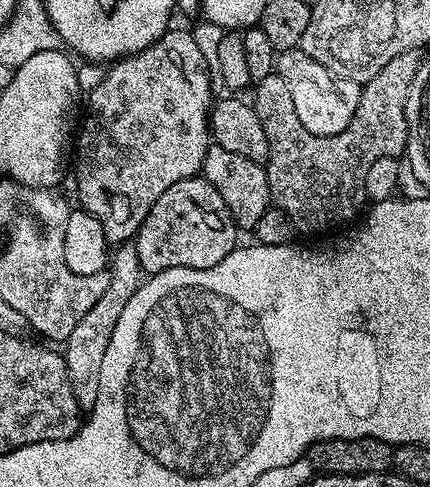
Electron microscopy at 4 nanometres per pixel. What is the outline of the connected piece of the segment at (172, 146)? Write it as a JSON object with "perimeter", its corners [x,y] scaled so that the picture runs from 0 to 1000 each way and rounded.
{"perimeter":[[[402,55],[333,105],[279,119],[270,129],[256,131],[242,144],[230,179],[221,179],[202,193],[207,218],[200,224],[195,218],[193,246],[184,257],[188,275],[179,281],[179,405],[188,411],[181,413],[186,427],[198,429],[212,441],[221,441],[221,450],[230,450],[230,458],[240,458],[240,483],[253,493],[256,505],[279,507],[307,497],[319,485],[342,433],[351,433],[360,409],[370,409],[370,400],[379,400],[379,392],[388,392],[388,384],[400,384],[405,376],[416,376],[437,363],[460,361],[470,353],[477,312],[491,296],[486,226],[500,214],[493,164],[498,166],[491,156],[491,136],[472,121],[472,105],[463,105],[463,88],[453,88],[447,66],[437,57],[409,60]]]}

